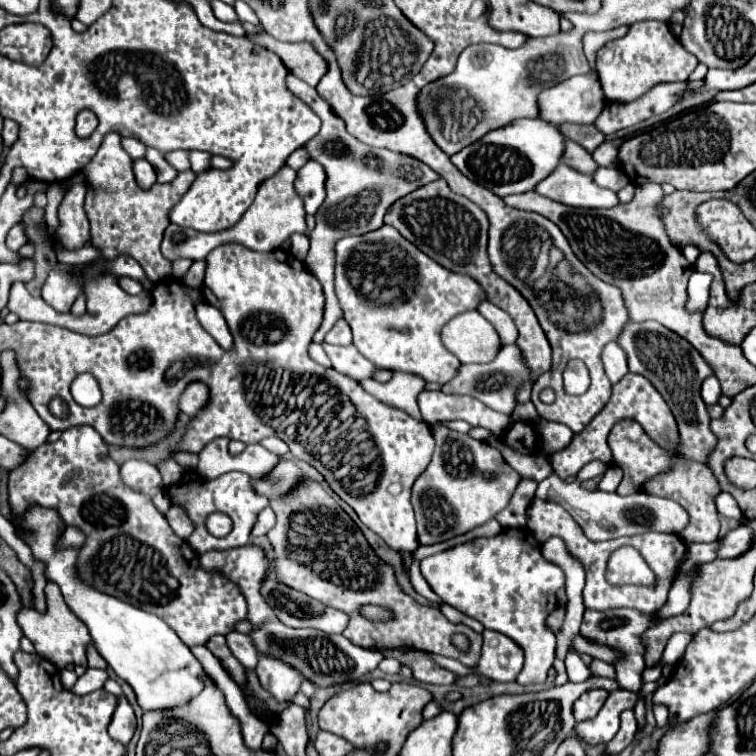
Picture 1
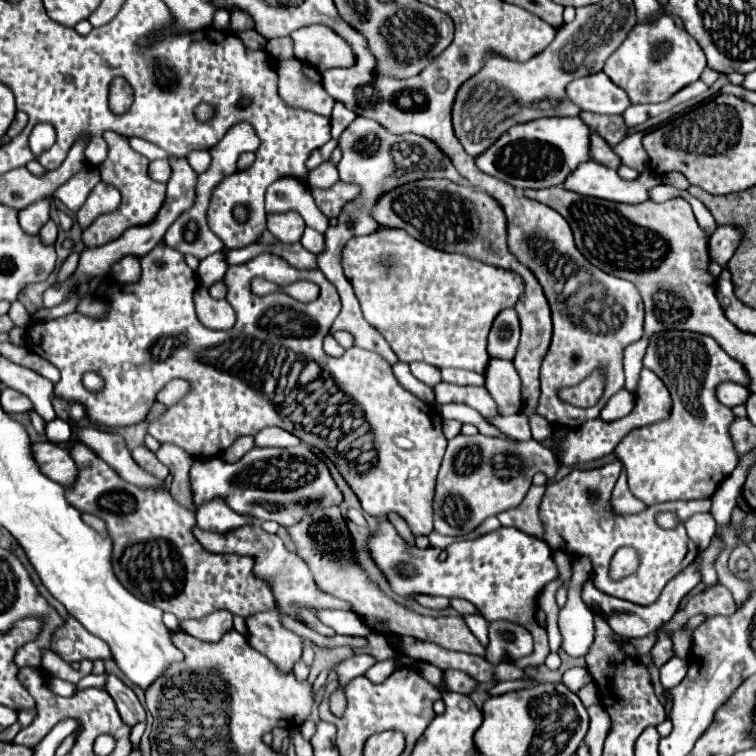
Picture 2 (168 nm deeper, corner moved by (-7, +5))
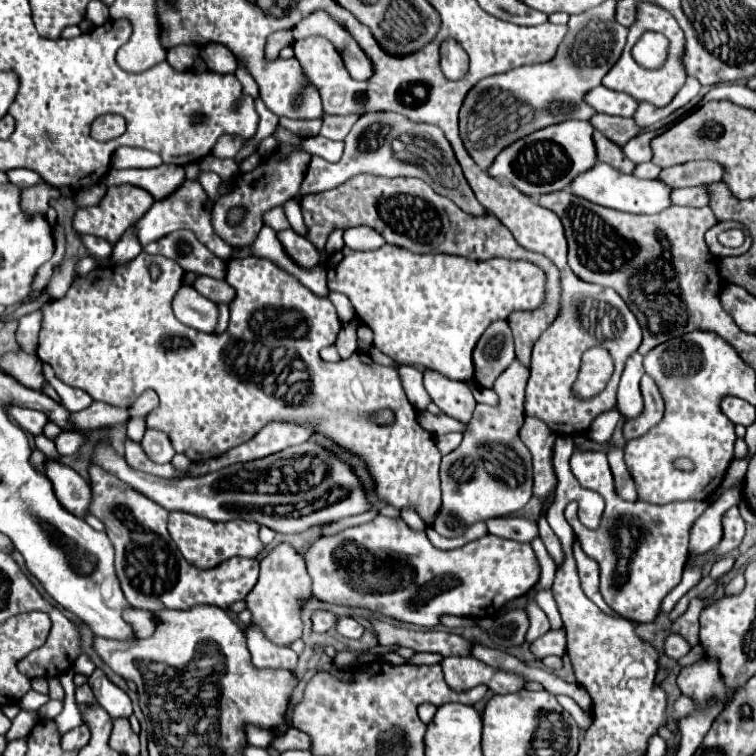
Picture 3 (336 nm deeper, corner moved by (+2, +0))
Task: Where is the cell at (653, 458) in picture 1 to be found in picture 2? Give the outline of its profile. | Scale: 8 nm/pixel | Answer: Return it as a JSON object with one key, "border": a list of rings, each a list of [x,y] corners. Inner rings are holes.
{"border":[[[666,330],[650,336],[642,362],[666,384],[674,408],[670,418],[636,428],[616,446],[614,454],[626,468],[630,492],[648,506],[670,500],[710,498],[738,466],[728,434],[734,414],[716,400],[714,390],[724,380],[746,386],[748,376],[742,364],[730,358],[714,338],[684,330]]]}

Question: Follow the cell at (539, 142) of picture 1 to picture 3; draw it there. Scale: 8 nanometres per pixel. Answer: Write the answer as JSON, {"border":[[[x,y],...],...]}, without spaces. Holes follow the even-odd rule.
{"border":[[[563,121],[539,129],[537,133],[531,133],[529,137],[519,139],[503,149],[489,167],[489,175],[501,183],[511,183],[529,197],[561,191],[569,187],[577,175],[589,171],[597,163],[593,131],[595,129],[589,121]]]}

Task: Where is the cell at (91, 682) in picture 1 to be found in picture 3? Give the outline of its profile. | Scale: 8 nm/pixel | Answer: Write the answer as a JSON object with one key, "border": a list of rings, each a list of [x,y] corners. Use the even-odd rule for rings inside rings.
{"border":[[[29,691],[21,701],[21,709],[27,709],[27,711],[39,711],[39,707],[43,707],[45,703],[49,701],[49,695],[43,695],[43,693],[37,693],[37,691]]]}

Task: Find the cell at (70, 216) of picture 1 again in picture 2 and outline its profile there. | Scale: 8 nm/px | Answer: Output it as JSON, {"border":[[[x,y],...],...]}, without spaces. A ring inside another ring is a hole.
{"border":[[[98,182],[94,186],[94,190],[90,192],[88,200],[84,202],[84,206],[76,212],[78,226],[82,230],[86,230],[88,224],[92,224],[100,214],[106,214],[110,210],[116,210],[118,204],[120,204],[120,192],[114,186],[108,186],[104,182]]]}

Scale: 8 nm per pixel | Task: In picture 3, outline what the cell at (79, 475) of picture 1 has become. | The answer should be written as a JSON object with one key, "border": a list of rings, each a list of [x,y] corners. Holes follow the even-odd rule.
{"border":[[[99,465],[89,469],[93,503],[91,515],[107,525],[107,535],[115,547],[115,569],[129,605],[155,613],[157,609],[191,609],[195,605],[229,605],[247,597],[259,579],[259,561],[231,557],[215,569],[197,569],[185,561],[167,531],[167,509],[129,489]]]}

